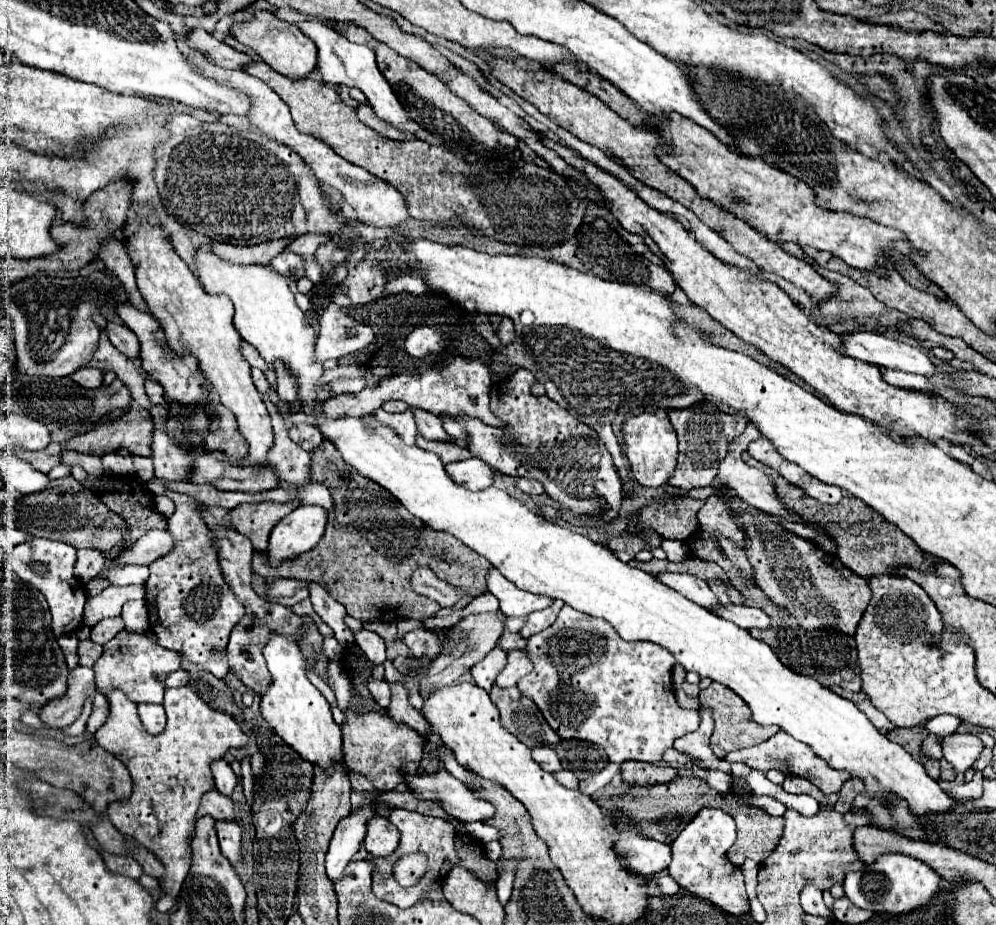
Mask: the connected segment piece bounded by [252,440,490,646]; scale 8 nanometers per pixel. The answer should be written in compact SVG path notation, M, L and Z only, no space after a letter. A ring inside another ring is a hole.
M324 440L310 458L310 480L324 484L336 504L336 510L328 514L328 524L324 530L322 540L300 558L292 560L290 564L282 564L278 568L268 566L264 552L254 552L252 570L264 578L298 578L298 580L320 580L310 582L310 600L314 612L334 630L336 640L342 646L354 644L352 630L344 624L346 612L360 620L360 622L374 622L374 620L394 620L394 618L414 618L426 620L440 610L440 604L420 596L412 590L410 578L412 572L420 566L432 566L434 574L442 580L448 580L454 588L462 588L466 594L477 597L484 594L486 588L486 574L490 562L462 546L452 534L436 532L414 518L390 492L384 488L336 488L332 486L332 448L328 440ZM364 494L372 496L368 500L368 508L342 508L342 504L352 502L352 506L364 504Z

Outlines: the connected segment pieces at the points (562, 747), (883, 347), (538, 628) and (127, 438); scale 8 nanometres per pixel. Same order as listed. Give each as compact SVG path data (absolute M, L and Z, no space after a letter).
M560 740L552 746L560 756L562 768L572 772L600 772L606 764L606 752L584 740Z
M848 332L842 334L840 340L842 346L838 350L862 362L870 362L884 368L896 368L912 374L922 374L922 376L936 374L936 366L930 362L930 356L922 348L908 346L898 340L890 340L882 334L872 334L872 332Z
M554 600L554 604L552 604L550 608L540 610L540 612L532 612L532 614L528 616L526 626L520 630L520 634L522 634L524 638L530 638L532 634L542 632L542 630L546 630L548 626L552 626L554 620L556 620L556 616L558 616L558 612L562 610L562 606L564 606L562 600Z
M132 408L130 414L116 420L114 424L100 426L84 436L70 438L66 446L78 452L90 452L104 456L104 452L116 452L118 448L128 448L130 454L152 456L152 416L144 408Z

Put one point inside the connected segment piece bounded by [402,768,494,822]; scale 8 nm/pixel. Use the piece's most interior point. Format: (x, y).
(442, 788)

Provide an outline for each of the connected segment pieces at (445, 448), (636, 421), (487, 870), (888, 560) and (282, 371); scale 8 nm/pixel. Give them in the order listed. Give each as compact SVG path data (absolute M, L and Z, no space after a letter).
M416 434L416 446L426 450L426 452L434 452L444 464L446 462L458 462L458 460L466 460L472 458L470 450L458 446L456 442L436 442L436 440L426 440L420 434Z
M642 412L638 416L630 416L622 424L624 434L624 452L632 464L632 476L642 486L662 486L672 478L678 460L678 440L676 432L668 418L658 418L656 414Z
M456 832L456 842L454 848L458 852L460 858L460 866L472 874L476 874L476 878L484 880L486 884L496 884L496 872L494 872L494 862L490 858L486 858L484 854L484 844L480 840L476 840L472 834L462 834Z
M882 516L876 518L876 534L878 534L878 550L866 550L866 524L860 522L860 532L856 532L856 536L840 536L838 530L830 530L830 534L834 534L834 540L840 546L840 554L838 558L842 560L842 564L846 568L850 568L854 574L868 578L868 576L878 576L878 574L890 574L892 566L914 566L918 570L930 570L930 566L926 564L926 556L924 552L902 532L898 530L898 526L892 526L890 522L886 522Z
M274 362L272 368L276 370L276 376L278 376L278 384L276 384L276 392L280 396L280 400L284 402L292 402L298 394L296 390L296 380L292 378L292 374L288 372L286 364L284 362Z

